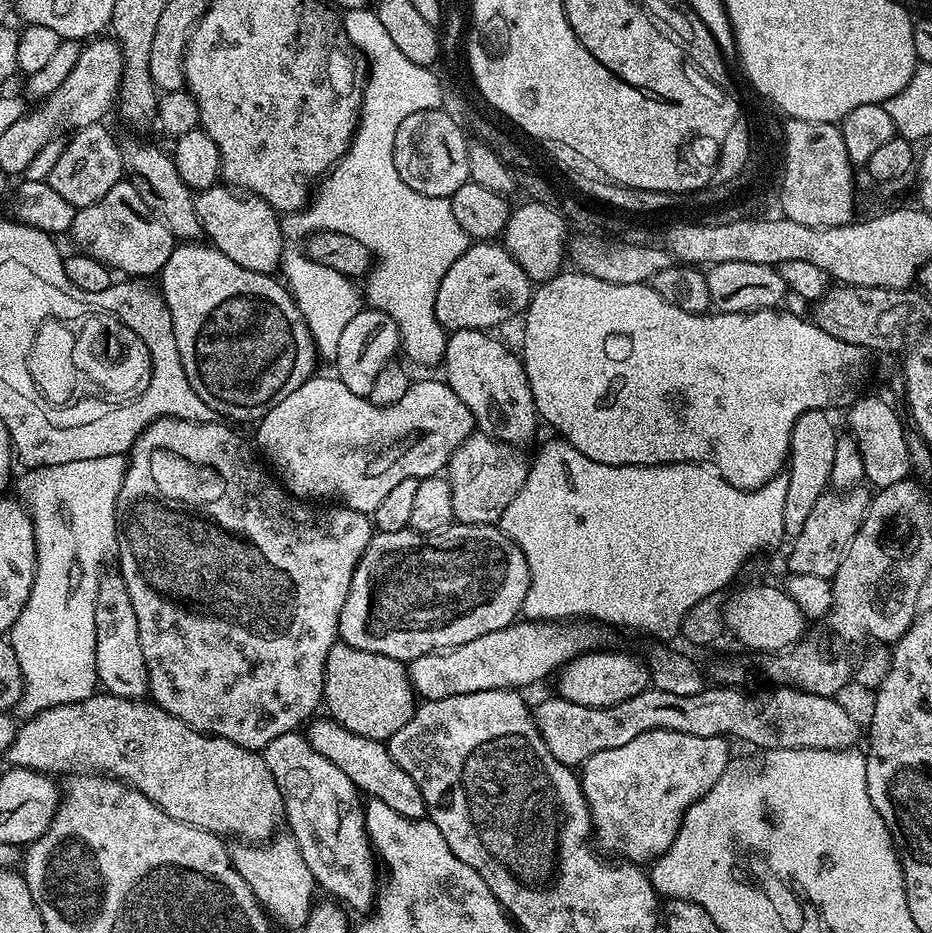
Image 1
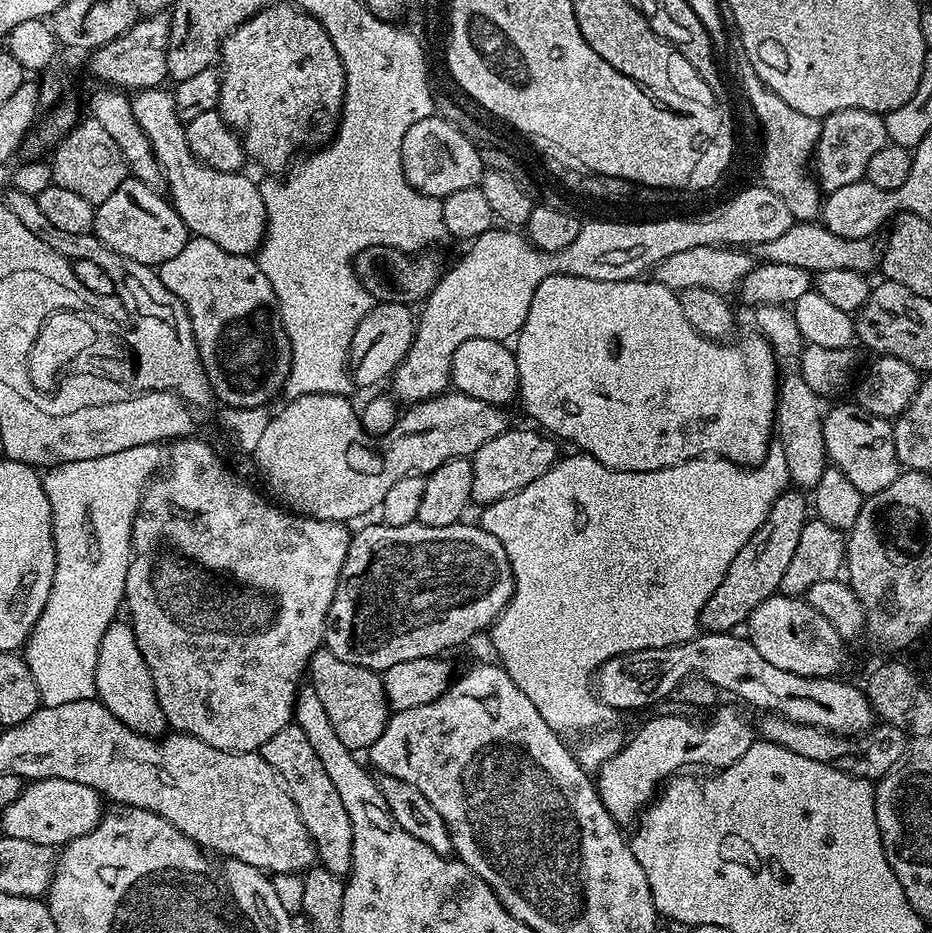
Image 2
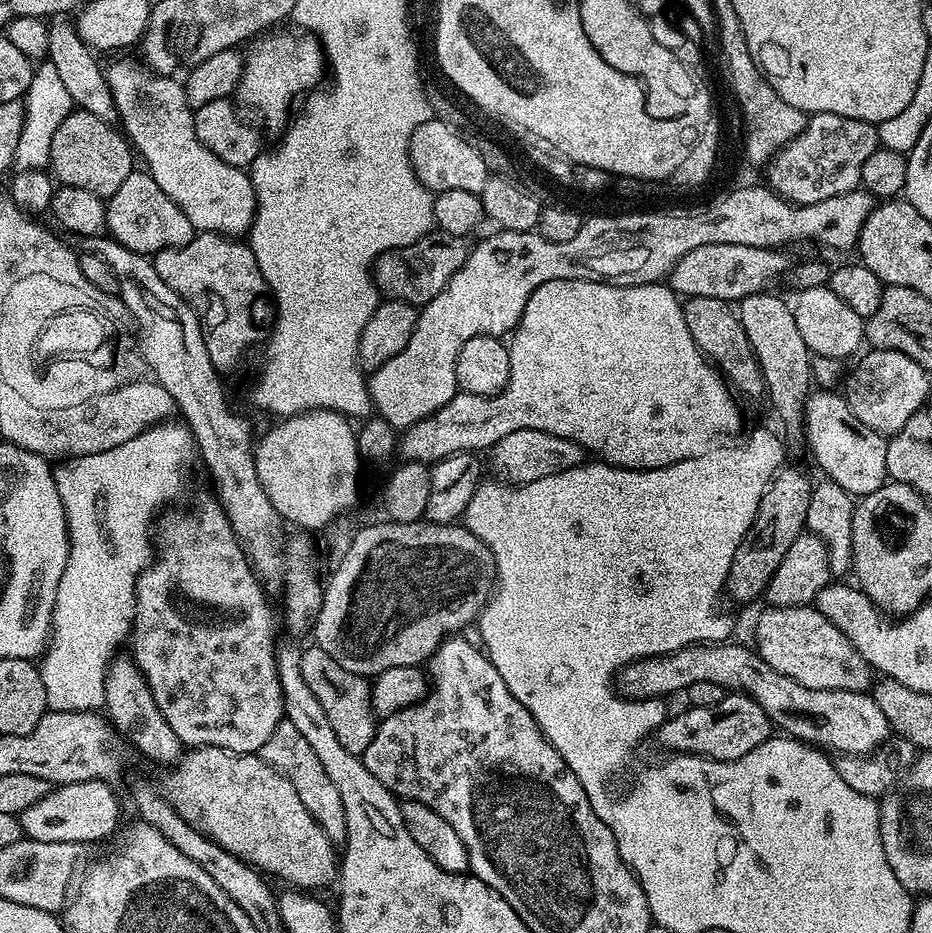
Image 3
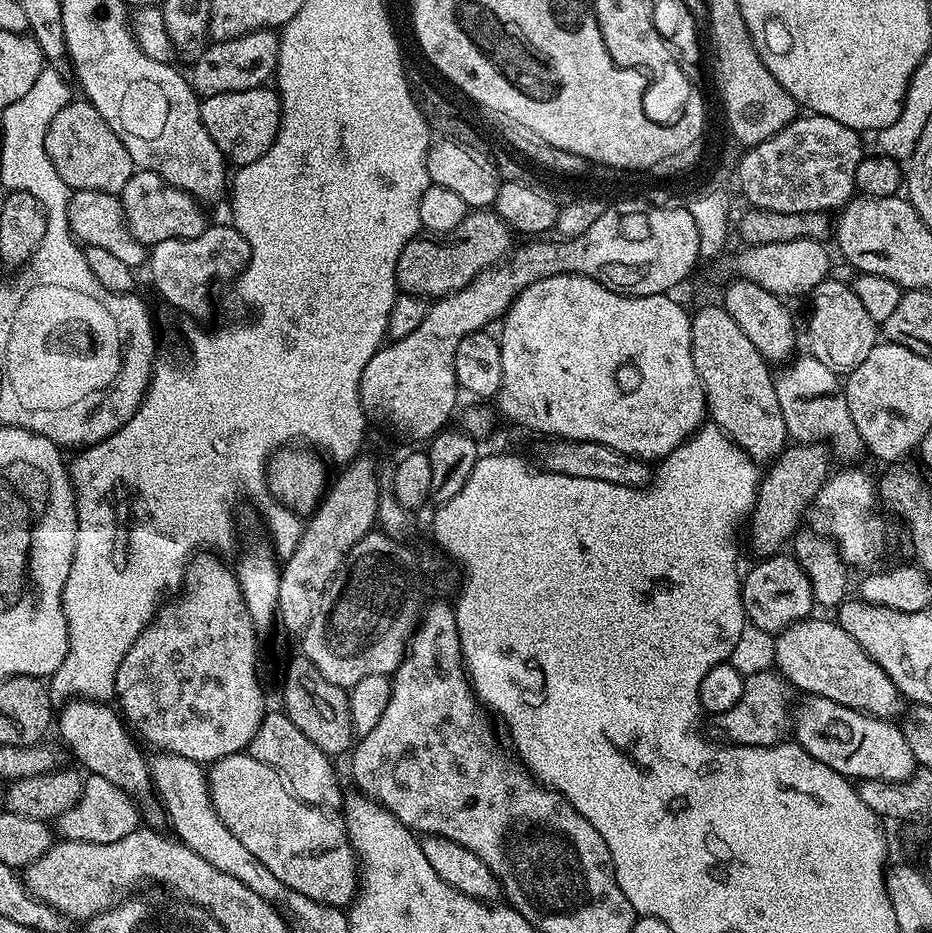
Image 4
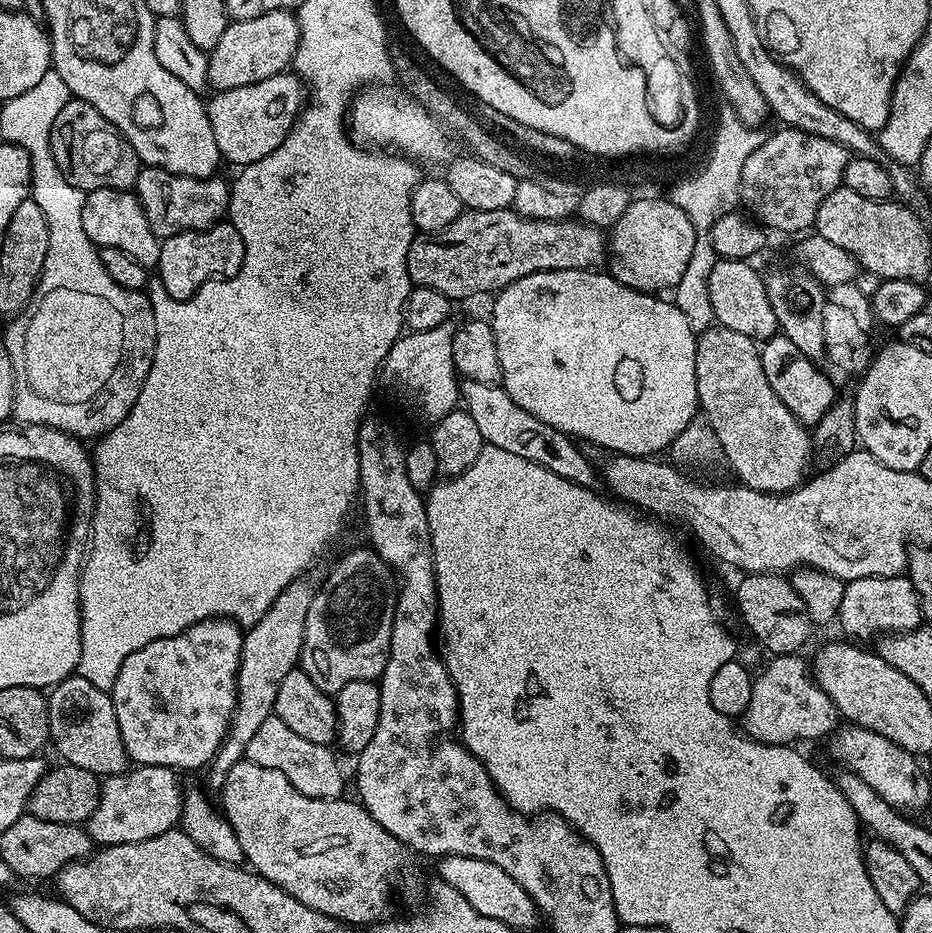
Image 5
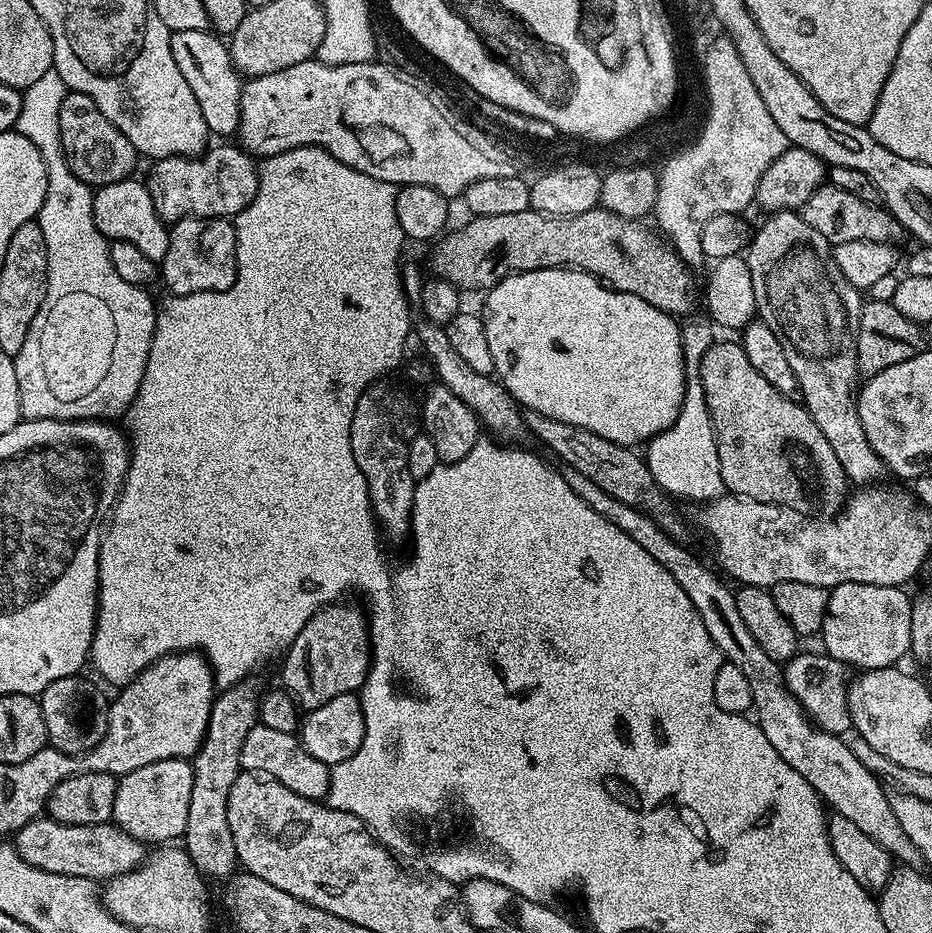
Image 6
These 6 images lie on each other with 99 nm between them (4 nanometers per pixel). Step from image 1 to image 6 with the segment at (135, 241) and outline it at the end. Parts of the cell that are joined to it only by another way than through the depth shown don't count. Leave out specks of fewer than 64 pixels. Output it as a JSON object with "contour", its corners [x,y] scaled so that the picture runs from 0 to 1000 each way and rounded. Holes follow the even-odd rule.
{"contour":[[[236,152],[231,156],[224,158],[222,161],[215,164],[212,169],[205,167],[179,167],[173,171],[166,173],[160,182],[159,189],[157,188],[157,196],[159,199],[159,207],[161,208],[161,217],[165,217],[165,225],[170,225],[170,234],[176,237],[177,240],[183,242],[192,238],[192,236],[198,236],[202,232],[212,232],[216,236],[230,236],[233,234],[252,234],[255,228],[259,227],[264,221],[268,221],[268,217],[275,211],[275,205],[277,204],[277,176],[274,170],[267,164],[263,163],[261,159],[254,156],[249,152]]]}

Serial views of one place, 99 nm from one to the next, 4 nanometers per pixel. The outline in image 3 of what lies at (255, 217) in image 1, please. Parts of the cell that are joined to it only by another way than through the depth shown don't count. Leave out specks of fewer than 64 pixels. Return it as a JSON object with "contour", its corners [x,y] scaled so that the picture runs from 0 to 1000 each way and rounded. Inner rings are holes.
{"contour":[[[124,64],[120,70],[114,73],[114,83],[116,85],[116,92],[118,101],[120,102],[120,109],[124,115],[124,122],[127,125],[128,136],[131,138],[134,147],[139,151],[143,160],[155,170],[153,179],[163,188],[165,195],[170,195],[170,199],[174,199],[174,205],[177,206],[178,212],[182,212],[195,225],[195,229],[200,229],[200,234],[204,234],[204,238],[210,243],[211,250],[217,249],[235,249],[238,253],[247,253],[250,255],[258,255],[269,245],[270,234],[275,227],[275,209],[270,204],[269,188],[263,181],[252,180],[242,174],[238,174],[238,169],[234,169],[234,165],[230,165],[230,161],[221,161],[221,156],[217,156],[217,152],[212,152],[212,144],[208,144],[208,126],[207,115],[202,110],[200,101],[197,100],[197,91],[191,85],[185,81],[172,81],[168,77],[164,77],[158,68],[151,66],[149,69],[146,64]]]}

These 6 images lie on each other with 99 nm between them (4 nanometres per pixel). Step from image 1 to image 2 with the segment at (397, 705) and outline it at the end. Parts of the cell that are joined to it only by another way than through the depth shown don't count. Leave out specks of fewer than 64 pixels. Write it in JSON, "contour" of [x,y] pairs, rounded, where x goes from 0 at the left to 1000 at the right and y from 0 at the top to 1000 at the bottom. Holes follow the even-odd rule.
{"contour":[[[347,692],[332,707],[328,720],[332,726],[335,723],[333,735],[341,744],[345,758],[350,761],[350,770],[354,770],[358,782],[363,786],[363,791],[367,794],[367,800],[371,800],[379,808],[382,808],[385,807],[385,802],[394,804],[401,795],[406,795],[418,766],[409,721],[388,714],[380,714],[376,710],[367,710],[367,705],[358,705],[356,698]]]}

